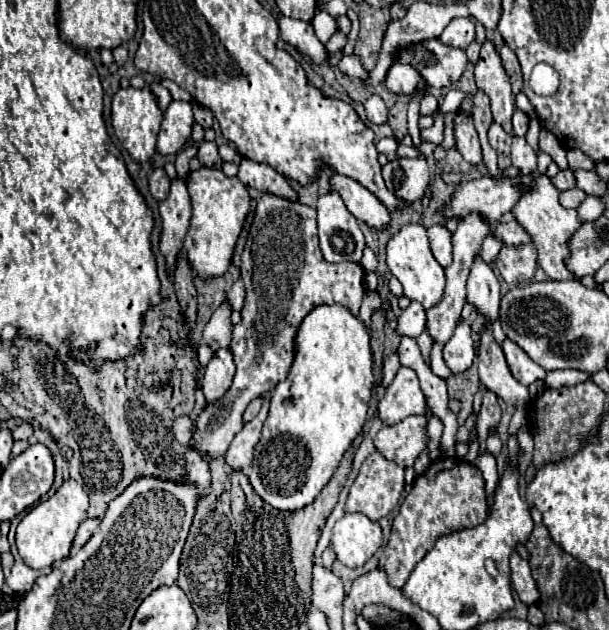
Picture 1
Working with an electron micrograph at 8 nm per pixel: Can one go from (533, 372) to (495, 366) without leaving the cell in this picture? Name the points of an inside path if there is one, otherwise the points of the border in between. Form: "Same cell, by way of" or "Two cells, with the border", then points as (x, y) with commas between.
Two cells, with the border (502, 345), (507, 365), (509, 366), (509, 369), (511, 370), (513, 377), (515, 377), (515, 379), (517, 379), (519, 383), (526, 385), (528, 388)

